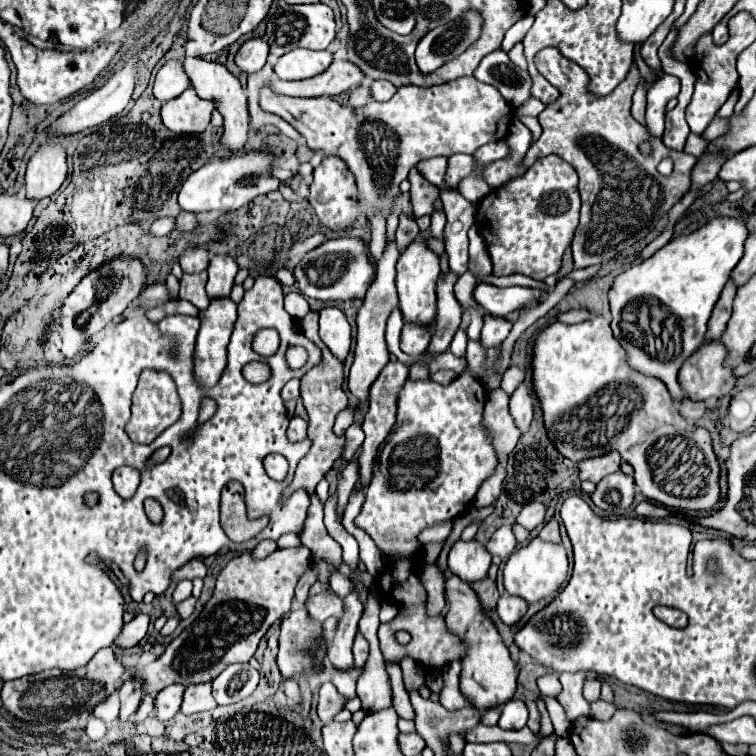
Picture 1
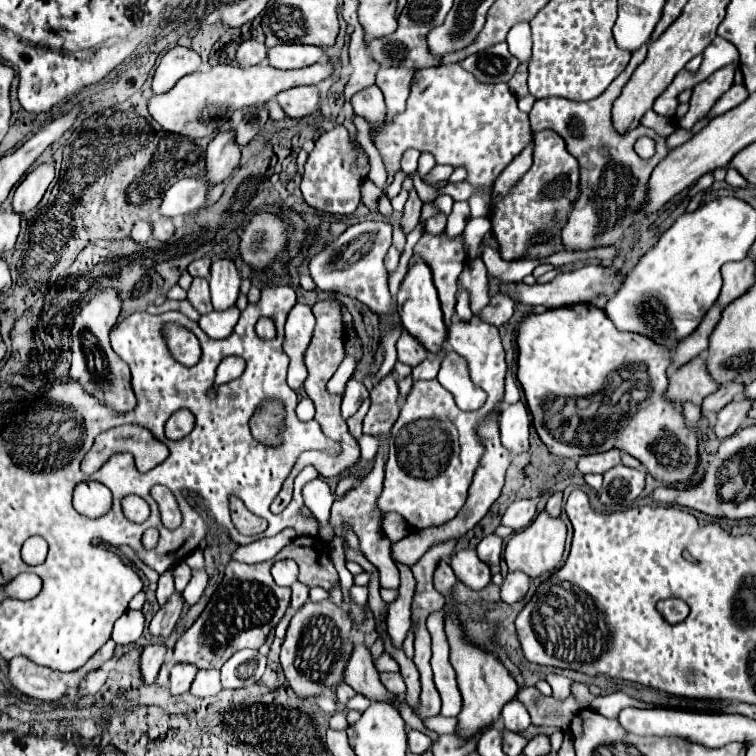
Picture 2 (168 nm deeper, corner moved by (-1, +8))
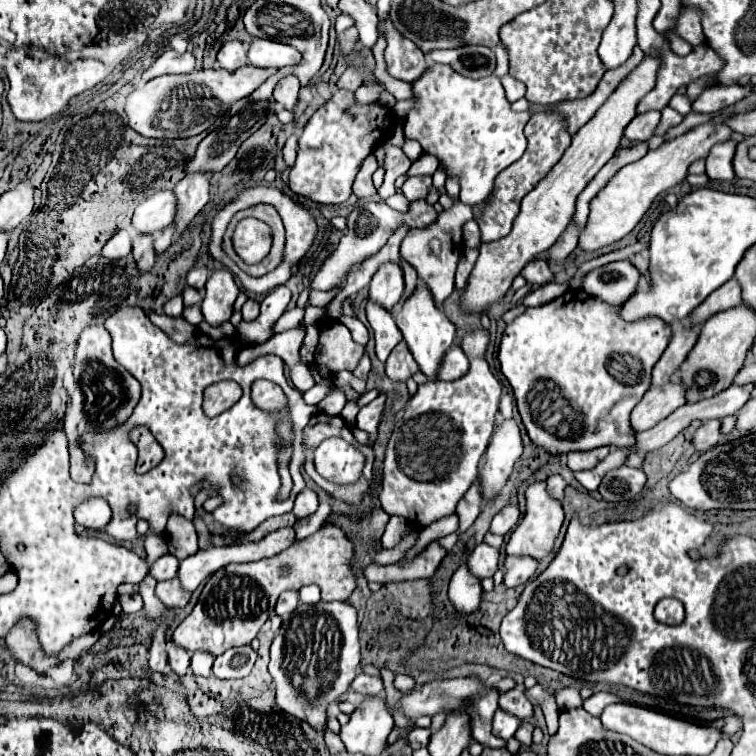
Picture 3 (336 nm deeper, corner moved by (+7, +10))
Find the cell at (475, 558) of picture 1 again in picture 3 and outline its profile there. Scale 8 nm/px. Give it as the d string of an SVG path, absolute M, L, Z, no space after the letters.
M463 564L449 582L449 602L459 614L473 614L481 604L481 582Z

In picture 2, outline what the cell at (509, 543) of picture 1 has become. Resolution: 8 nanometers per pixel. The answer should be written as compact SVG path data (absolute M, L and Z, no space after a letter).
M489 534L485 536L479 546L477 546L477 554L483 562L487 564L499 564L501 560L501 552L503 552L503 538L497 534Z

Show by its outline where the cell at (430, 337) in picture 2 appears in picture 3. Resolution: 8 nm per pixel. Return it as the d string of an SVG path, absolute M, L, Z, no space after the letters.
M419 286L409 298L403 298L399 310L399 314L393 314L413 358L419 364L419 370L429 378L429 380L437 380L437 370L441 368L441 362L447 354L447 350L453 344L455 338L455 326L447 320L447 316L443 314L443 310L439 310L433 304L431 292L425 286Z

